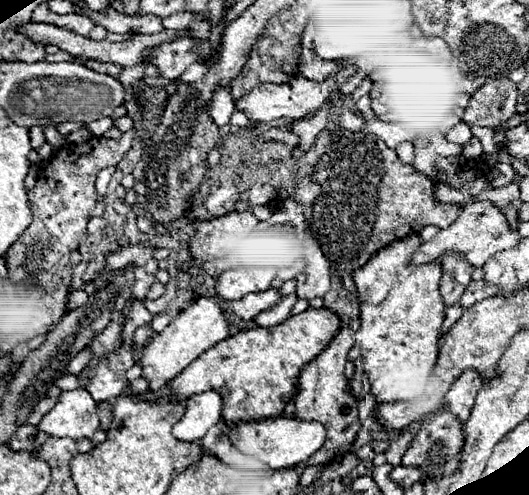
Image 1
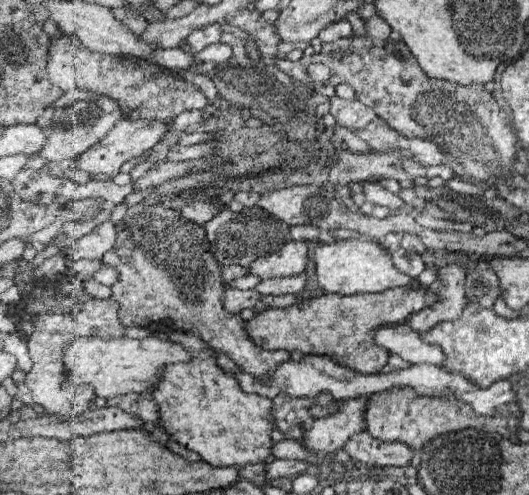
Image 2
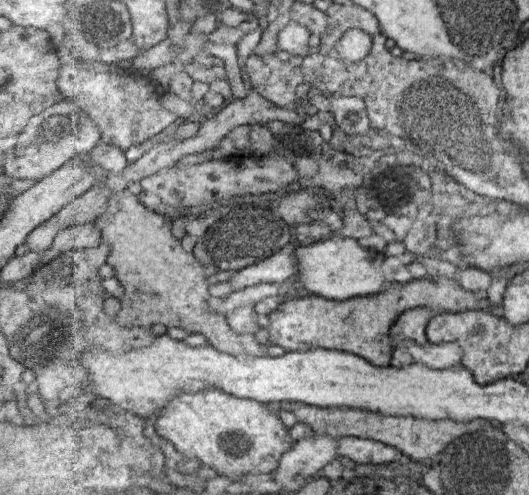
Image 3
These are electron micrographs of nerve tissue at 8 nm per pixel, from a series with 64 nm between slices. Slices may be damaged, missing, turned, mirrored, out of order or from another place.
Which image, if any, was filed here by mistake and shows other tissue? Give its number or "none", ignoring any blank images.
none

